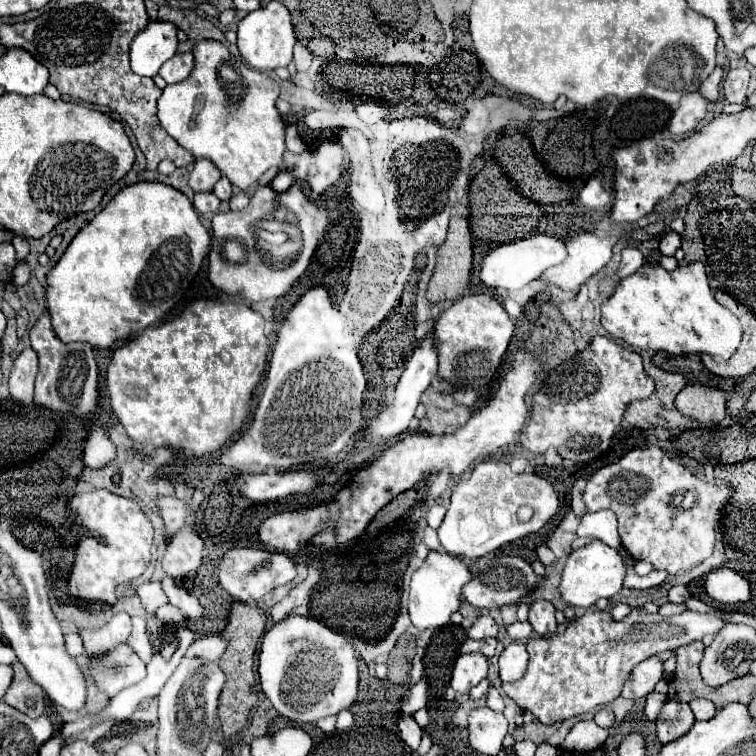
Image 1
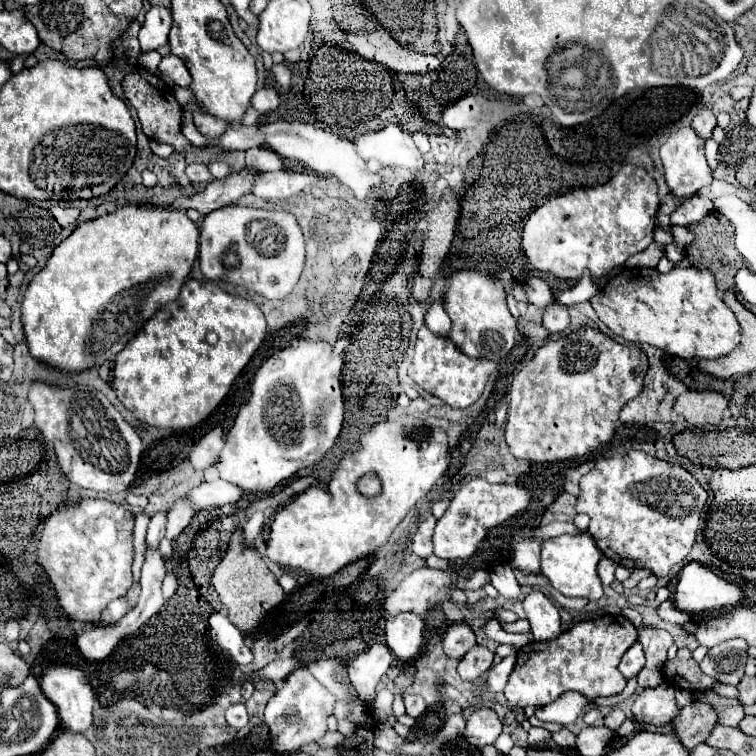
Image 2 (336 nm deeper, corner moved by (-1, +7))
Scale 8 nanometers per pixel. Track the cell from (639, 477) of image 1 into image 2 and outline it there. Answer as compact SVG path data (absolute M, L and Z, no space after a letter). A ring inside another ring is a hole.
M629 450L625 454L602 457L596 461L593 470L581 480L581 494L577 496L575 510L591 518L589 534L595 538L597 548L607 558L627 568L647 568L657 578L663 578L689 554L705 502L707 492L685 468L663 462L641 450Z

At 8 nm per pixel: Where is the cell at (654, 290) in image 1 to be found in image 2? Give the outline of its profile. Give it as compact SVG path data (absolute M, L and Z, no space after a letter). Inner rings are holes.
M675 266L671 272L661 274L651 268L625 268L597 296L591 298L591 306L599 320L627 342L649 344L679 358L719 358L731 352L741 338L739 322L719 296L715 278L709 270Z

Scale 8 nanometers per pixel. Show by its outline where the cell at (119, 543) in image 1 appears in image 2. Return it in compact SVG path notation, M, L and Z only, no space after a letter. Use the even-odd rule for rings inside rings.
M81 498L77 506L59 506L47 520L39 540L37 564L43 568L43 576L55 590L59 608L63 614L77 622L99 620L101 610L115 598L127 594L133 584L131 566L133 566L133 512L127 506L119 506L107 500Z

